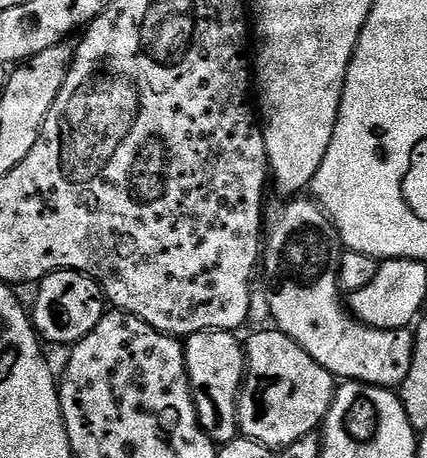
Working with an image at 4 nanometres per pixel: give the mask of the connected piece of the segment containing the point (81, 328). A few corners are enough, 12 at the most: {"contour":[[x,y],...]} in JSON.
{"contour":[[53,271],[34,295],[47,344],[88,337],[108,310],[98,282]]}

